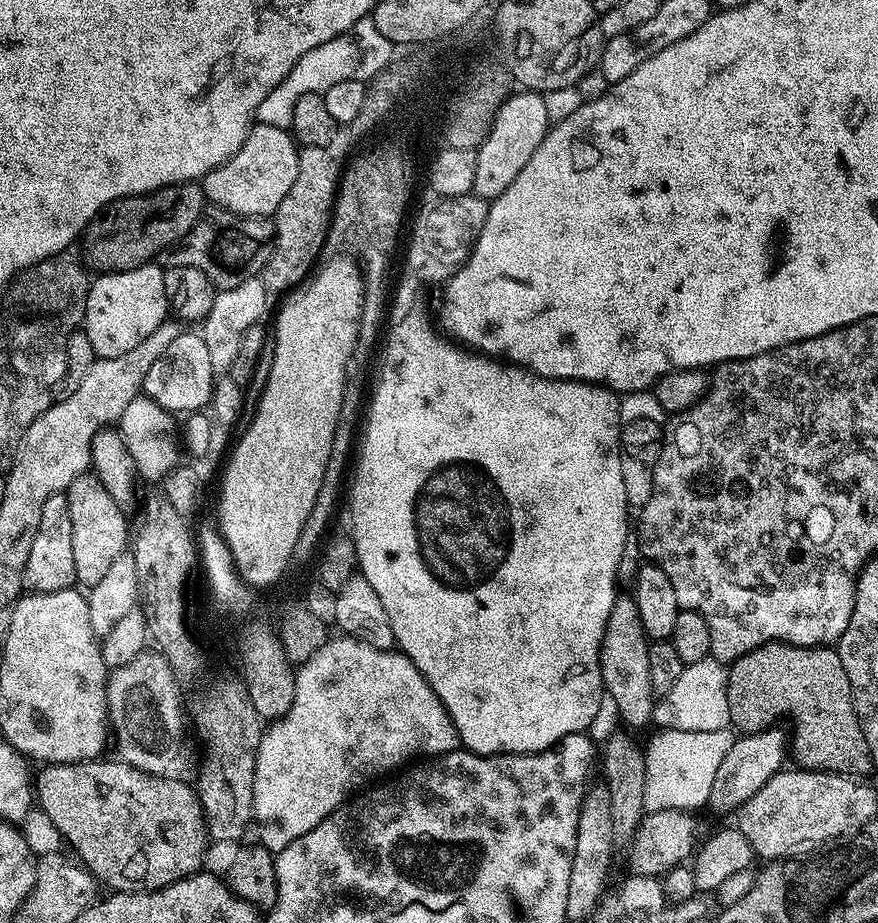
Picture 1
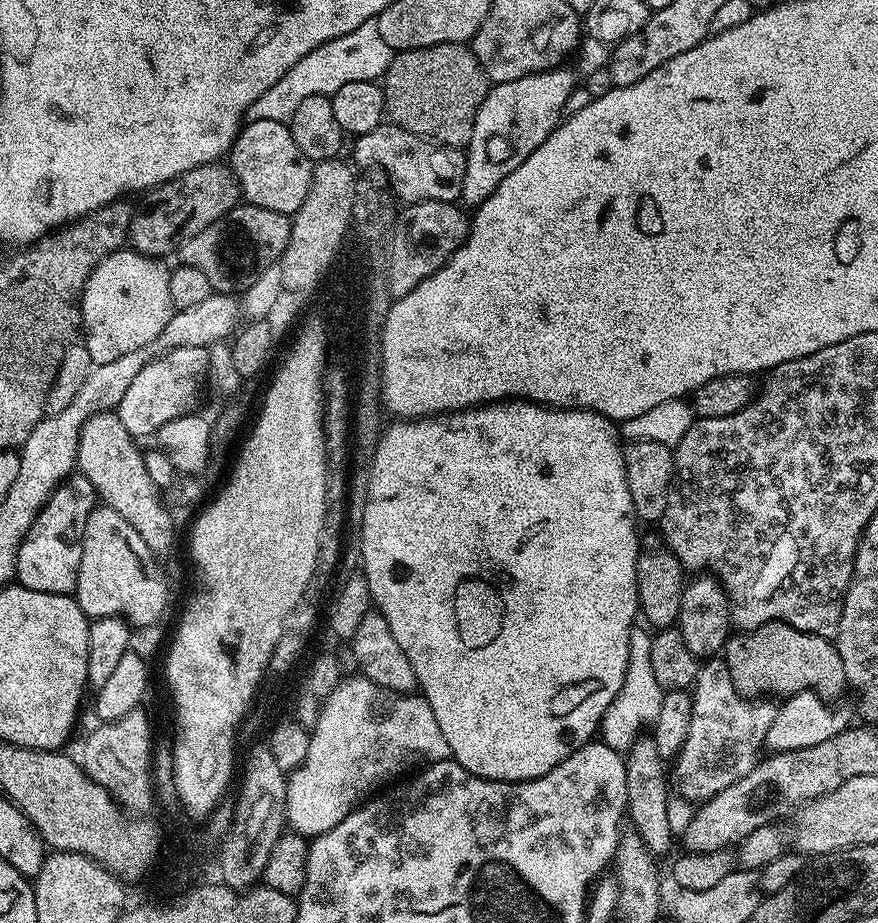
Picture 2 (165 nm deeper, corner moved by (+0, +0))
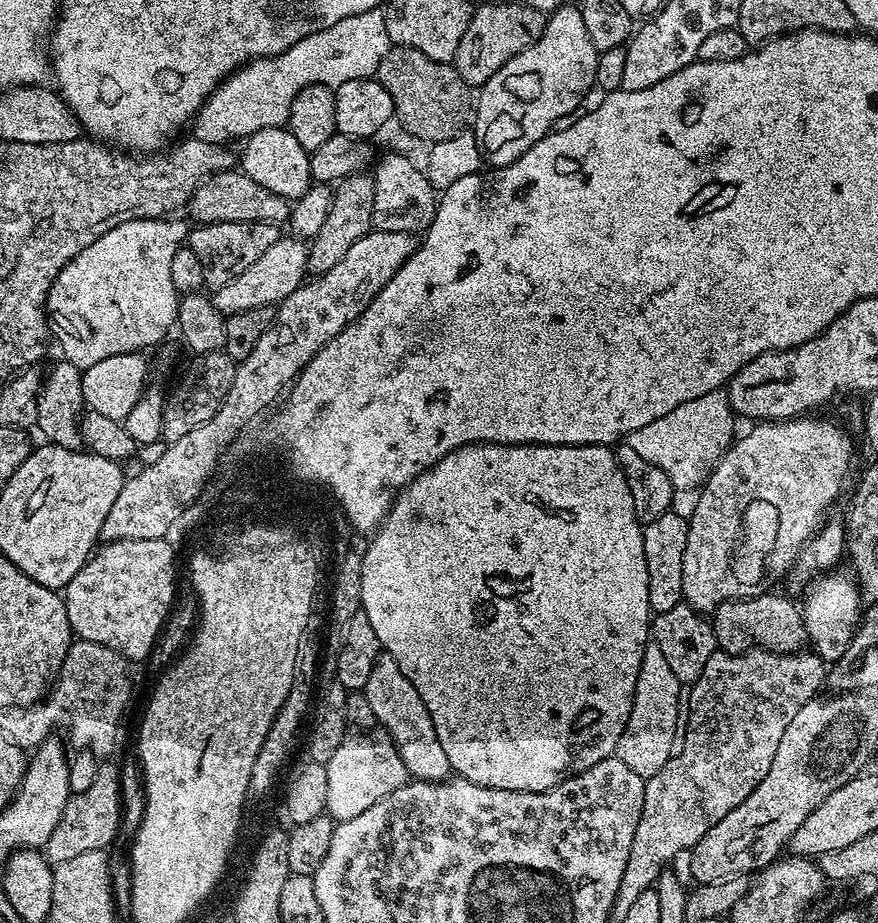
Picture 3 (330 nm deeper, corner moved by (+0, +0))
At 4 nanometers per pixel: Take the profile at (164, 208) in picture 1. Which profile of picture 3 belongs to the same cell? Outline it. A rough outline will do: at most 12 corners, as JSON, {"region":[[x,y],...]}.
{"region":[[242,170],[215,172],[194,190],[196,224],[289,219],[289,201]]}

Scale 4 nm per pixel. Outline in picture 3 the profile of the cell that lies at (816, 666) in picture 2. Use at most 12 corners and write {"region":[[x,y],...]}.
{"region":[[727,600],[711,613],[722,652],[799,652],[801,605]]}

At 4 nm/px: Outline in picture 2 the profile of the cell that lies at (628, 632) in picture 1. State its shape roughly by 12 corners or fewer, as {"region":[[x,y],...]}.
{"region":[[652,738],[626,752],[627,819],[653,857],[672,848],[670,772]]}

